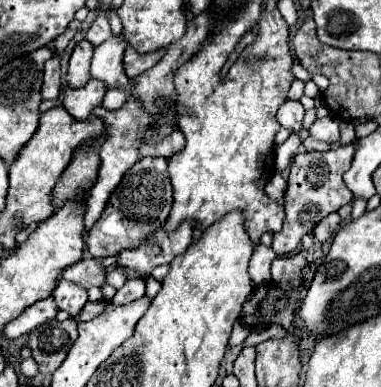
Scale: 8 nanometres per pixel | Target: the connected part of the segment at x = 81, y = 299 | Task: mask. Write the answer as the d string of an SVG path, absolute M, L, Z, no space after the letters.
M61 280L53 290L53 298L61 310L69 312L69 316L75 316L87 302L87 290L83 290L83 286L75 282Z

